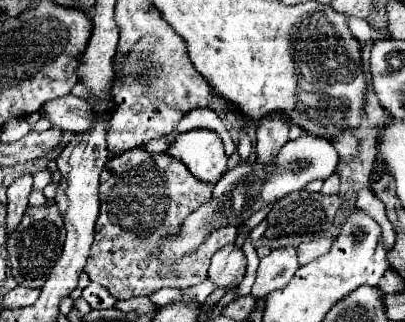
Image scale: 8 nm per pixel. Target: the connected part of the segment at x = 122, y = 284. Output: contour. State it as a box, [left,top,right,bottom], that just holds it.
[85,148,237,300]

